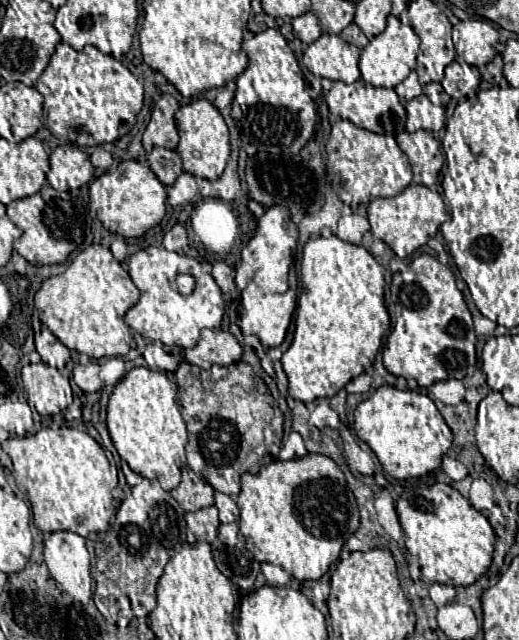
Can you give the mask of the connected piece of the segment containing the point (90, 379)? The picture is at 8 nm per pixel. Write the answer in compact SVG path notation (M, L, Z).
M90 362L86 366L78 364L72 372L72 378L82 388L82 392L86 392L86 394L98 392L102 388L102 380L98 378L98 370L100 370L100 366L96 362Z

